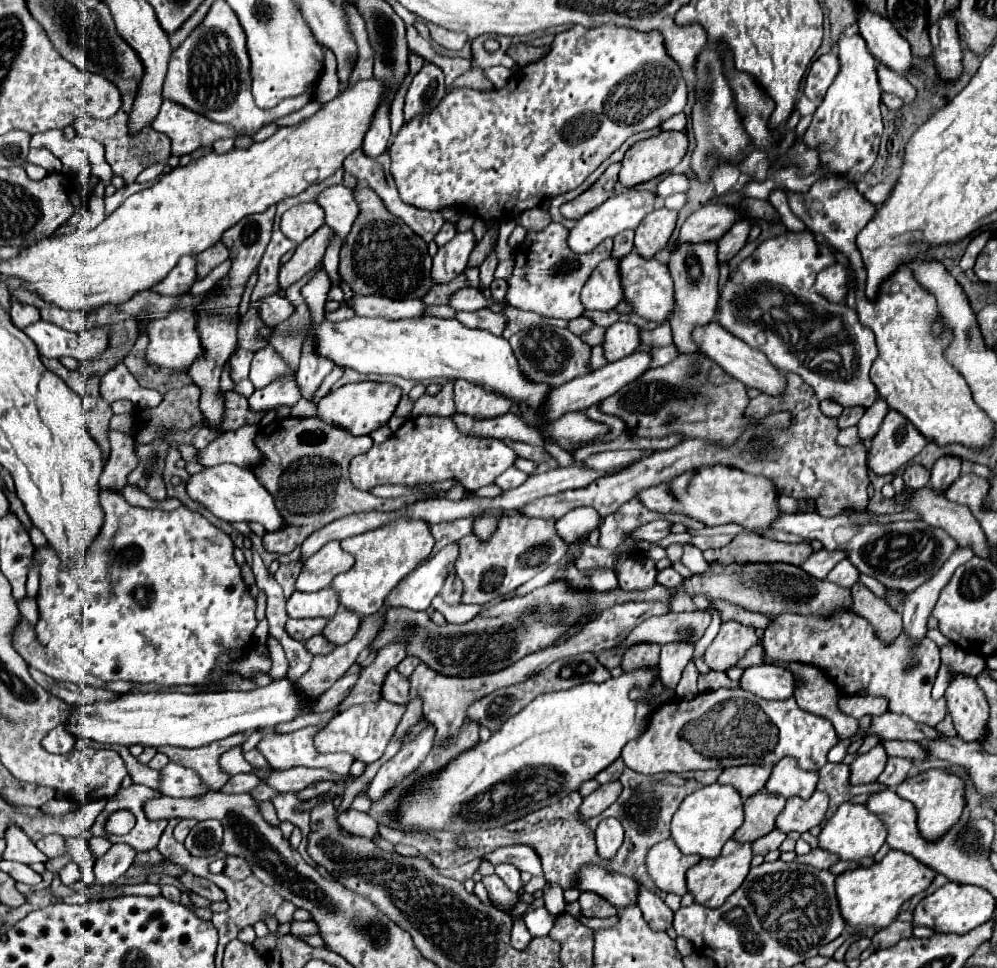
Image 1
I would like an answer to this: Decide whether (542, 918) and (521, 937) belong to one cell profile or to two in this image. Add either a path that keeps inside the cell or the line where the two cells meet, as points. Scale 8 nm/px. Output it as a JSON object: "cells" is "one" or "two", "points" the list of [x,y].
{"cells":"two","points":[[519,919],[522,919],[522,922],[524,922],[525,927],[528,929],[528,932],[530,932],[530,934],[533,937]]}

